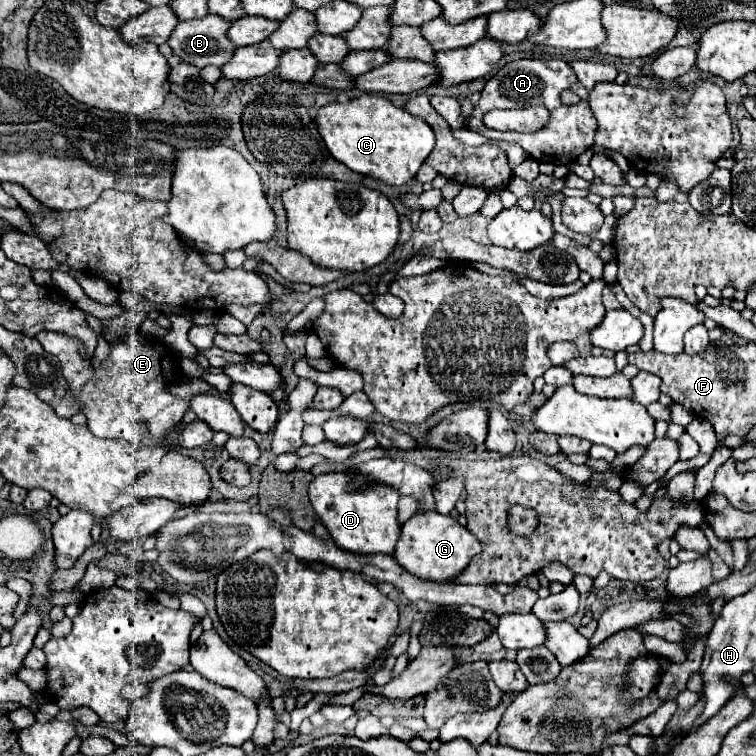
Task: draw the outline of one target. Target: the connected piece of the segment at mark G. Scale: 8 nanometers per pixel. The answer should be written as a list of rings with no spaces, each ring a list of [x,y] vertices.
[[[419,512],[403,524],[403,532],[395,548],[395,560],[417,578],[431,582],[451,582],[455,576],[459,576],[461,568],[467,568],[469,560],[479,552],[479,540],[455,518],[439,512]]]

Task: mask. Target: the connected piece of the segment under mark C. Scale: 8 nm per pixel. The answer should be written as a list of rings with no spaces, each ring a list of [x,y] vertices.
[[[363,94],[349,102],[331,102],[317,110],[315,122],[335,160],[353,172],[383,180],[391,186],[403,186],[415,178],[419,166],[435,146],[435,134],[425,120],[411,116],[379,94]]]

